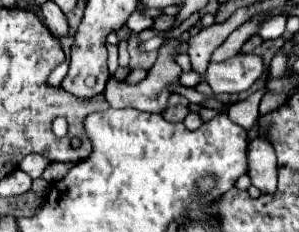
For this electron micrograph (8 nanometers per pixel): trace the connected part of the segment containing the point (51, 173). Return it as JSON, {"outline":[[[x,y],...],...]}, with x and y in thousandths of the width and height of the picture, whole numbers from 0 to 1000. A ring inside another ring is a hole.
{"outline":[[[171,703],[151,737],[144,737],[144,772],[151,780],[164,780],[164,789],[177,789],[184,772],[197,772],[197,763],[211,763],[211,746],[224,746],[224,728],[237,720],[244,703]]]}

